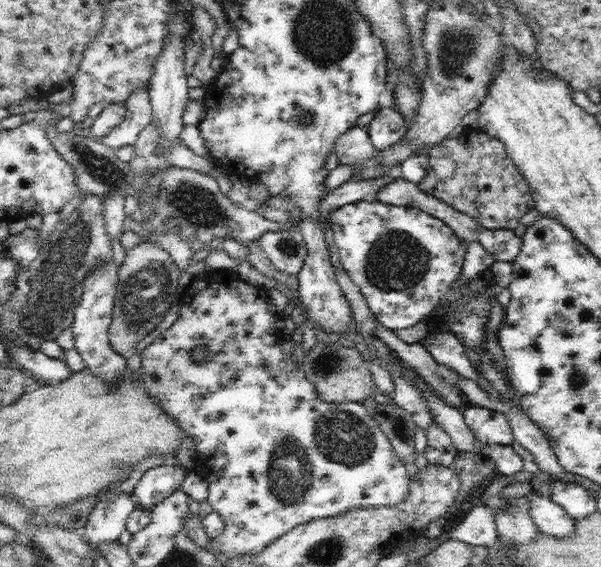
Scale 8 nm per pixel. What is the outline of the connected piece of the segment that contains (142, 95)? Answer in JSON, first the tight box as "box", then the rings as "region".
{"box":[98,89,151,150],"region":[[[147,89],[134,93],[128,103],[128,117],[112,129],[109,135],[98,139],[102,144],[113,150],[133,145],[138,140],[139,134],[151,123],[150,101]]]}

